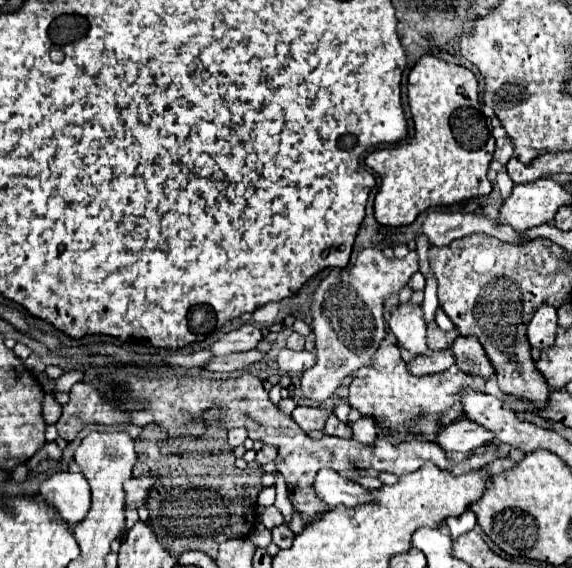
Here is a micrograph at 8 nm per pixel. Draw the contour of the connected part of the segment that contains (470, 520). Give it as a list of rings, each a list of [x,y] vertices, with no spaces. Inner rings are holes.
[[[464,512],[464,516],[458,516],[458,518],[448,518],[446,520],[448,528],[450,528],[450,536],[456,540],[458,536],[462,536],[464,532],[470,532],[474,526],[476,526],[476,516],[474,512]]]

